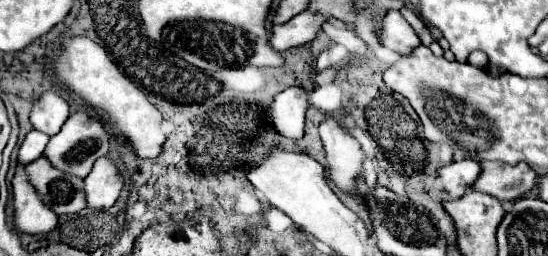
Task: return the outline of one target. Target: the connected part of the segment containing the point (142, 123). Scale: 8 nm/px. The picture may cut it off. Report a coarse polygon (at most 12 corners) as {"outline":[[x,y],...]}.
{"outline":[[86,36],[66,40],[62,84],[104,110],[138,158],[166,136],[160,112]]}

